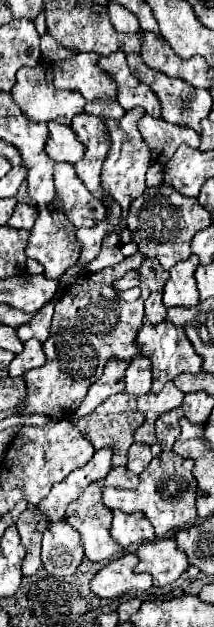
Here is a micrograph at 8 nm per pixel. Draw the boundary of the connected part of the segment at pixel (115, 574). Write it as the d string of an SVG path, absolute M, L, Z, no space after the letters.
M127 553L109 565L105 565L93 579L91 579L91 591L101 599L113 599L121 597L129 591L143 593L151 587L153 577L151 575L137 575L133 569L137 565L137 555Z

